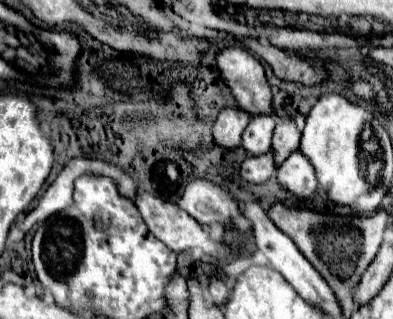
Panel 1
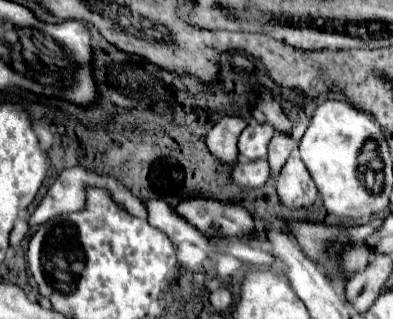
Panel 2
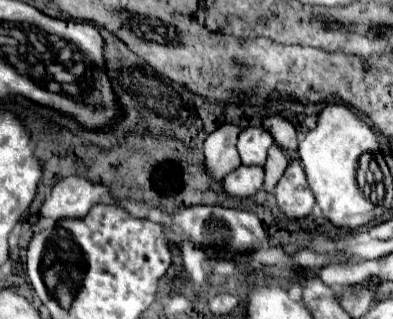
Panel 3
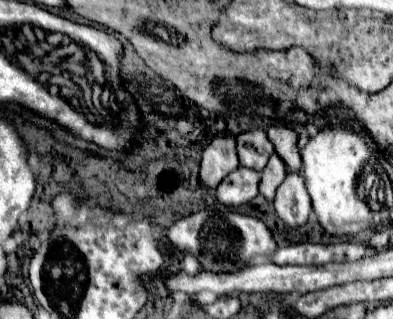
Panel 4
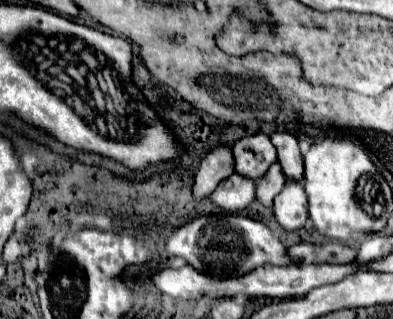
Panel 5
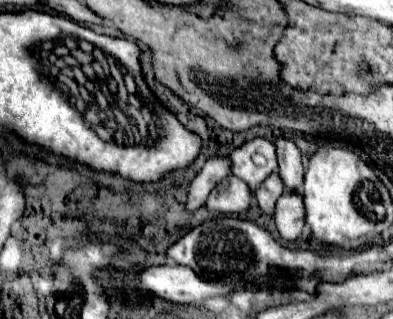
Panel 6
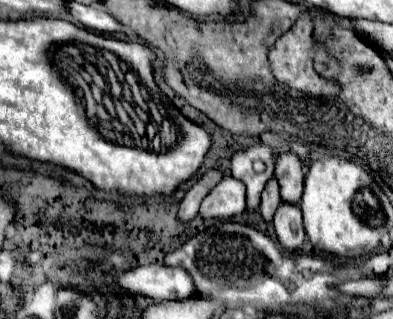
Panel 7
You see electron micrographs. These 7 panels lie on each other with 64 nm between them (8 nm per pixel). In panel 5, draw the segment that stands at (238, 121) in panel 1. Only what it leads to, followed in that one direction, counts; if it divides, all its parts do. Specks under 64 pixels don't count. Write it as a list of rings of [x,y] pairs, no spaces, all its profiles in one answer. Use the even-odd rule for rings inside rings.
[[[228,146],[210,150],[194,176],[194,186],[192,186],[194,200],[208,198],[210,192],[232,172],[234,172],[234,158],[232,158],[232,150]]]

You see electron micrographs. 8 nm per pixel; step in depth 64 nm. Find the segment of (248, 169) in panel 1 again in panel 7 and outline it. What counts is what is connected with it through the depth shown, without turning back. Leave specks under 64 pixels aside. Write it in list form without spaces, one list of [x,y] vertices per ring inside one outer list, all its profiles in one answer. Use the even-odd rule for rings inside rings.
[[[224,176],[220,184],[208,192],[208,196],[202,200],[200,216],[202,218],[232,218],[242,214],[246,208],[246,188],[240,184],[240,180],[232,176]]]

